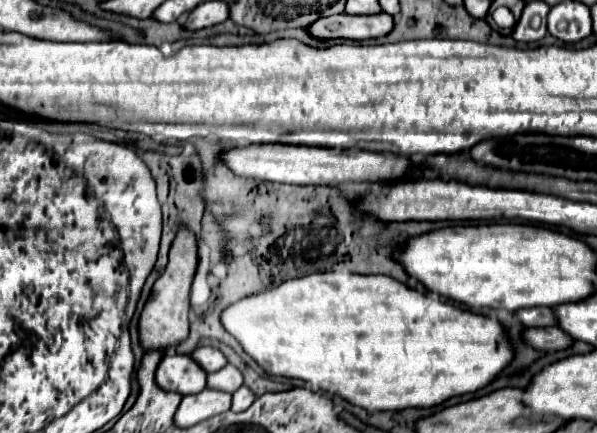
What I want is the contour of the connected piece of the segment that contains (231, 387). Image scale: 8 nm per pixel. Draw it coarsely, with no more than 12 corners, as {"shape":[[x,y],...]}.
{"shape":[[231,364],[207,374],[207,388],[231,394],[243,374]]}

